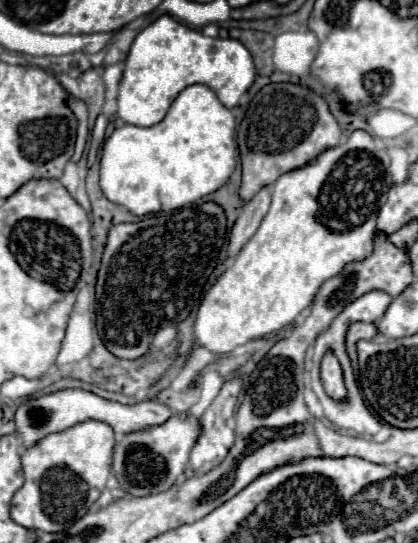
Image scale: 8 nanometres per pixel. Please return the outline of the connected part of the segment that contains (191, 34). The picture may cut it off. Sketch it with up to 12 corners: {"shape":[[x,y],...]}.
{"shape":[[173,16],[137,34],[117,116],[153,126],[191,84],[237,106],[249,50]]}

